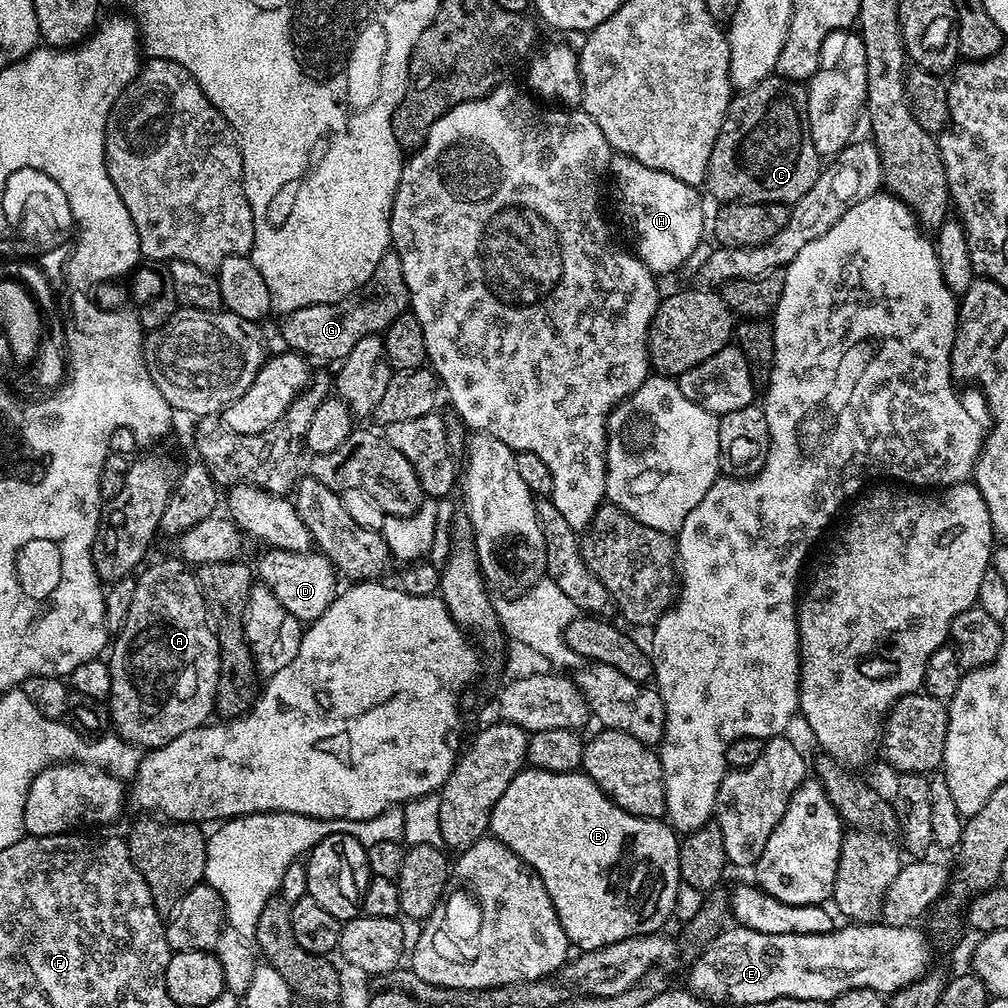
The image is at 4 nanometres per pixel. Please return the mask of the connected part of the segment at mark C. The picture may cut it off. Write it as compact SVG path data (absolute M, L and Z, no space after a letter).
M773 74L753 88L733 95L708 163L706 188L712 191L714 199L719 202L791 206L804 197L810 186L814 186L821 171L822 158L816 153L808 129L808 89L803 83L785 80L783 76Z

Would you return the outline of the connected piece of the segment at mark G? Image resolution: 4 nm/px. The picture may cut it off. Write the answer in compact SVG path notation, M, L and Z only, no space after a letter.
M389 250L363 288L333 304L315 304L287 313L280 332L291 351L308 358L313 356L316 360L340 362L354 346L358 346L358 342L362 342L362 338L383 333L408 307L408 287L402 274L402 262L395 251Z

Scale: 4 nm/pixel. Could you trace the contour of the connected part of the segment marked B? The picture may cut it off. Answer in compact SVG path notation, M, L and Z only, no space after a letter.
M525 767L517 772L516 777L506 786L502 798L492 807L490 817L490 832L495 839L510 849L519 859L544 884L544 891L547 899L554 907L554 915L560 919L560 924L564 927L564 933L569 938L580 936L580 948L589 952L595 948L601 948L614 942L622 942L626 938L635 936L651 936L659 933L660 927L668 920L668 915L672 912L672 907L676 904L676 887L681 887L679 874L679 848L681 841L677 833L663 819L645 818L643 816L632 816L626 810L622 810L618 805L608 798L602 789L597 786L590 777L583 771L575 772L547 772L541 768Z

